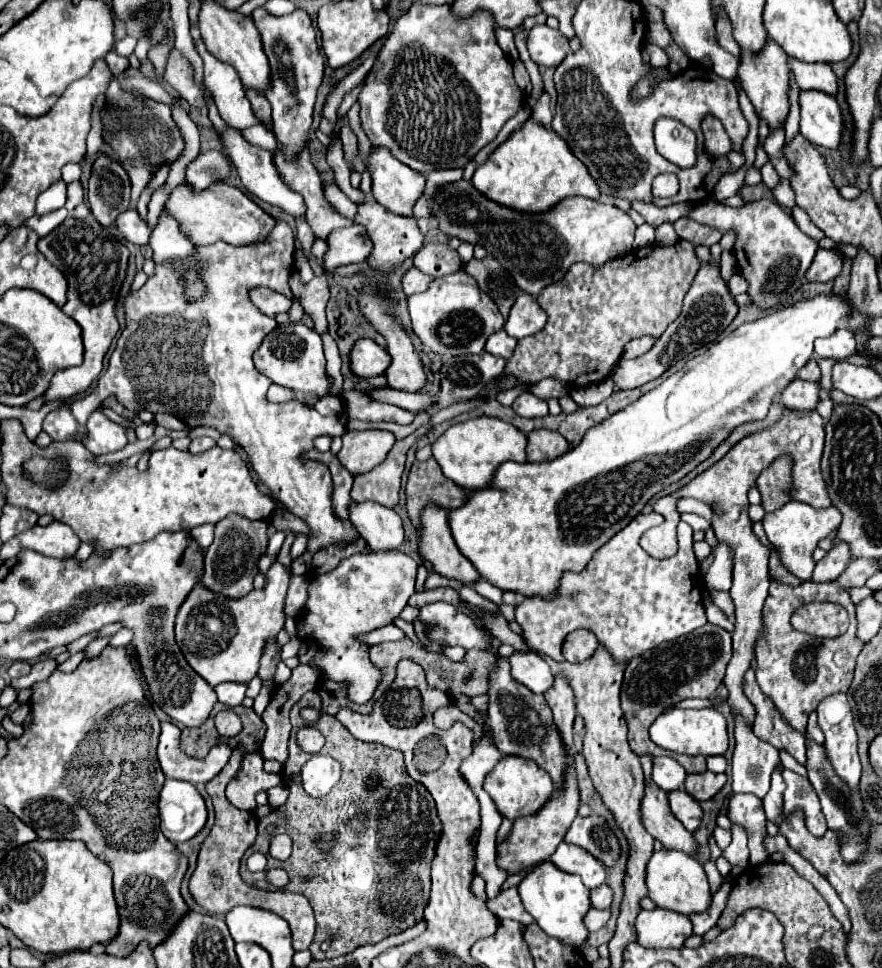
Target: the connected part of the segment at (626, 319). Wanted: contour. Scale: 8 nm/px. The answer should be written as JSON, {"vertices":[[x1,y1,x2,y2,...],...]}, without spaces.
{"vertices":[[679,240,669,248,637,248,601,266,575,262,559,282,539,292,537,302,549,320,541,332,517,342,501,376,515,376,515,386,537,384,543,378,557,378,569,386,605,380,627,342,641,336,659,338,679,316,683,296,699,268,701,260,689,240]]}

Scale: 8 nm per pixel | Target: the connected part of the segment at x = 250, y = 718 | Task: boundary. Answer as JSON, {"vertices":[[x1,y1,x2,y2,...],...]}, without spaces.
{"vertices":[[243,706,233,708,235,714,241,716,243,720,243,730,235,738,225,738,225,742,237,742,237,744,247,744,247,752,255,752,259,748,259,742,263,740,263,722,253,710,245,710]]}

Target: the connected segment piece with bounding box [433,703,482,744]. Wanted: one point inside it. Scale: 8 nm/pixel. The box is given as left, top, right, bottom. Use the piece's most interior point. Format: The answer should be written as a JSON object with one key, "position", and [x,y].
{"position":[444,717]}

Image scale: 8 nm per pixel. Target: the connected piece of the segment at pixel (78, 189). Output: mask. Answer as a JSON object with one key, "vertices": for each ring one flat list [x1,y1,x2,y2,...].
{"vertices":[[75,180,75,182,67,184,67,204,65,204,65,208,69,212,73,212,73,208,81,202,83,202,83,186,81,186,79,180]]}

